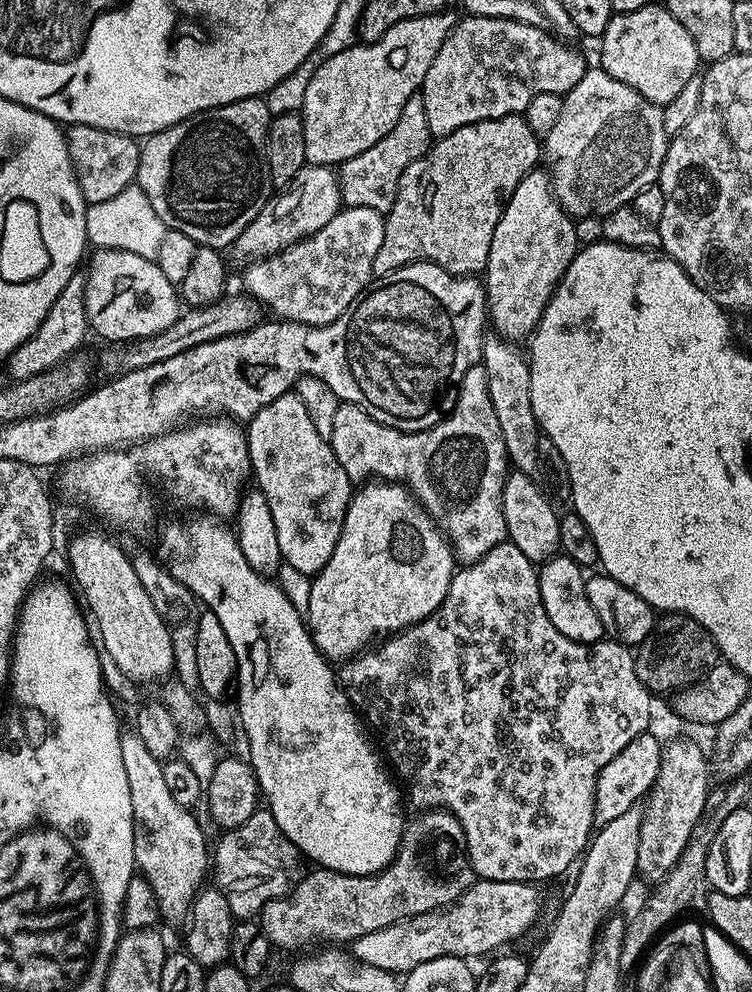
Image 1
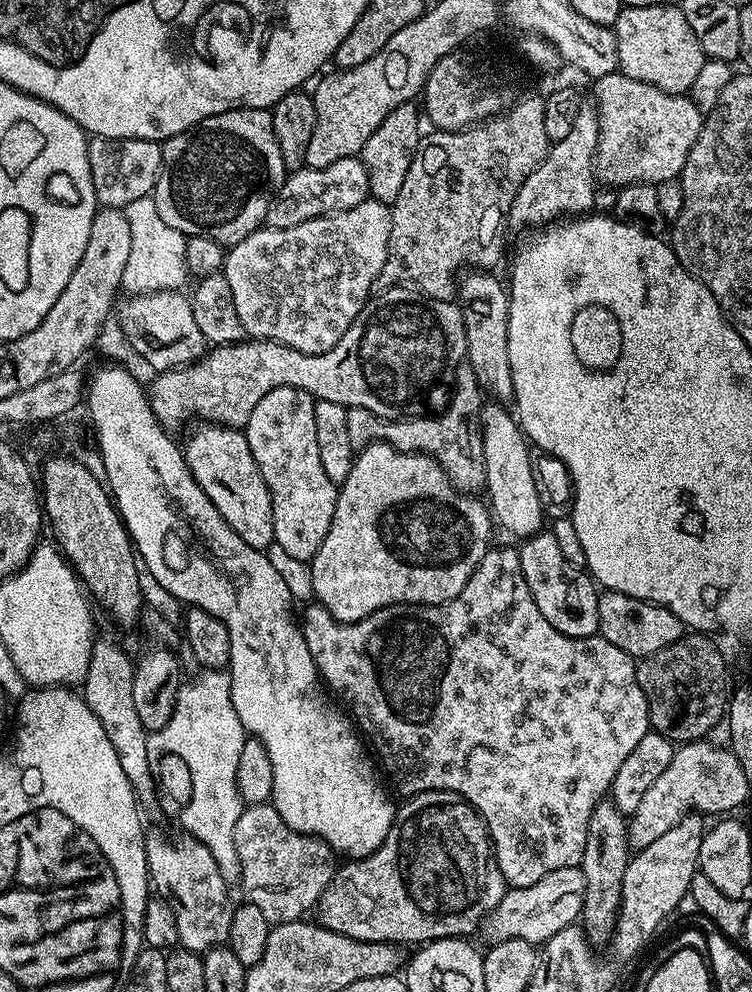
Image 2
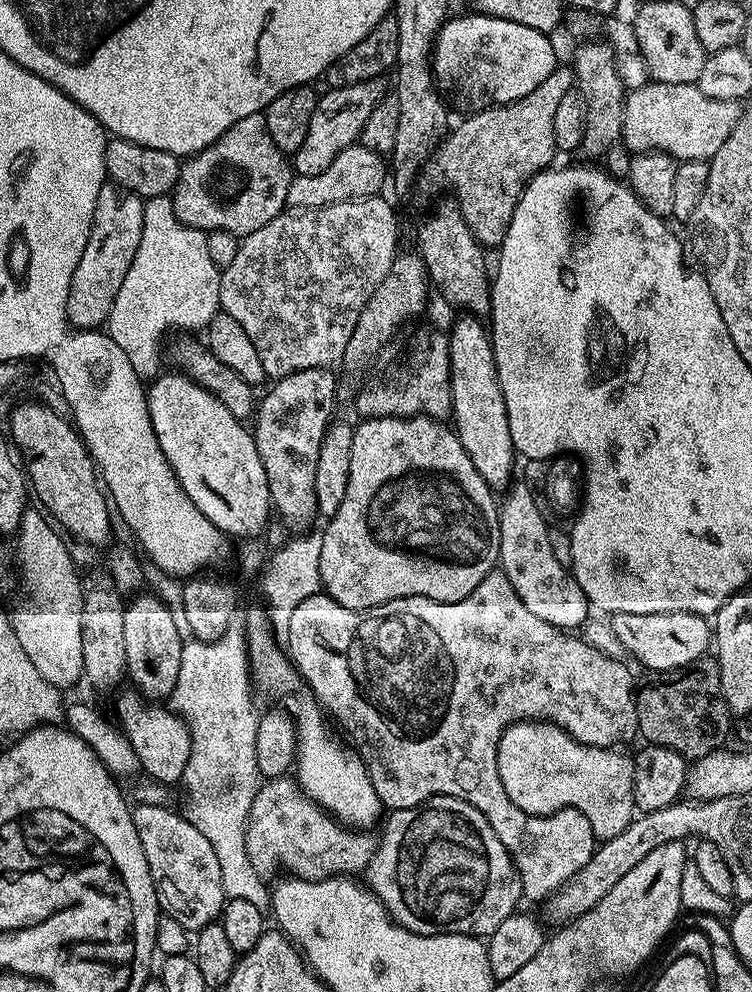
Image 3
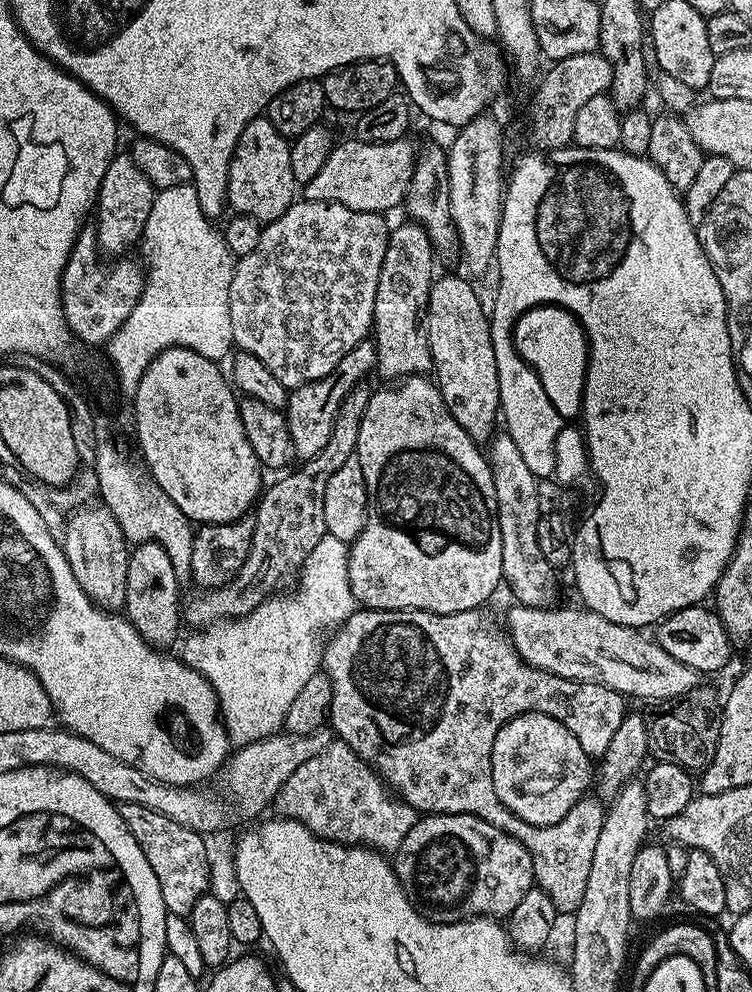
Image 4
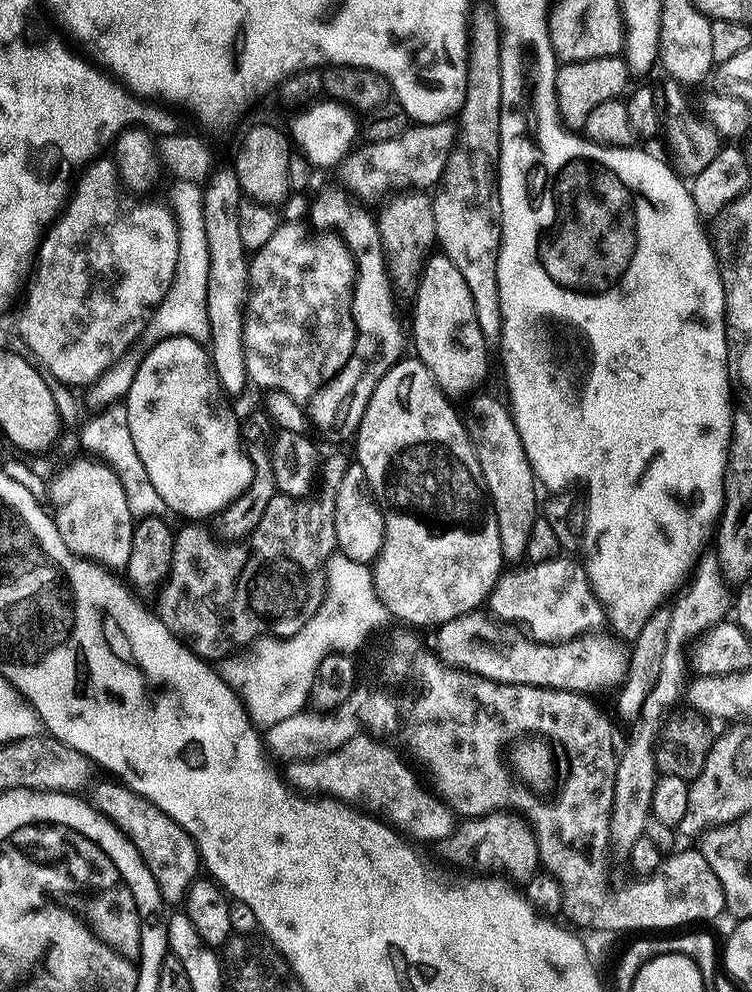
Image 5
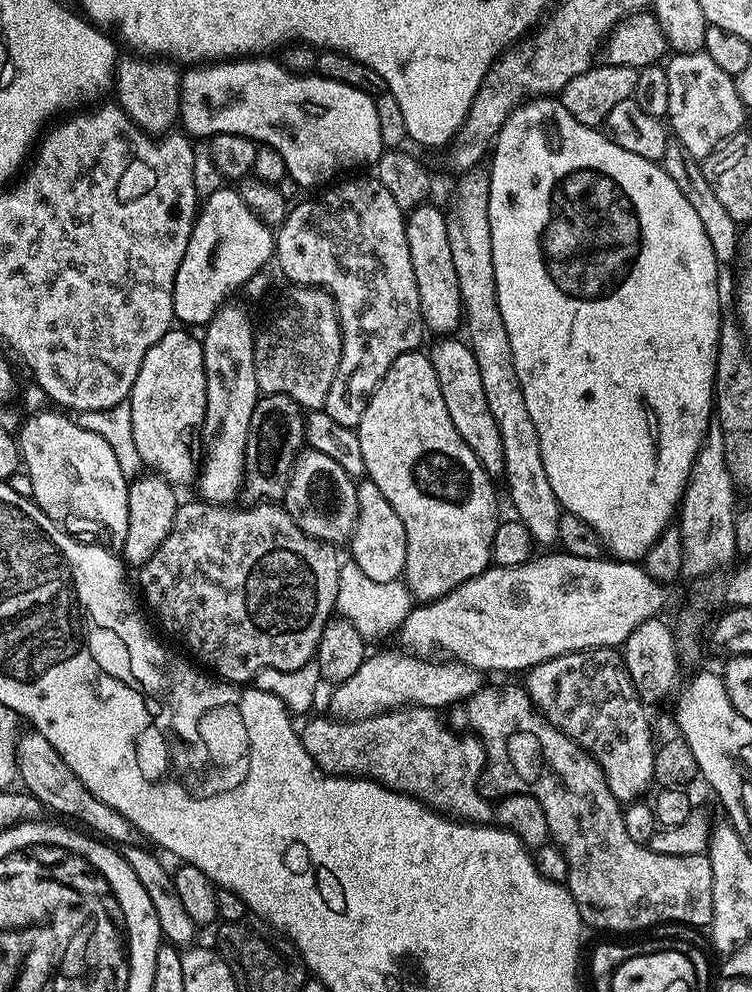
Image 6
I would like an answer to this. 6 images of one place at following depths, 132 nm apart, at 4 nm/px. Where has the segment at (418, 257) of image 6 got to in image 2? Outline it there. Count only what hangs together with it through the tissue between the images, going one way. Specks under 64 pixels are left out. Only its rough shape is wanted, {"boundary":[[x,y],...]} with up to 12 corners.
{"boundary":[[503,403],[480,409],[486,500],[499,527],[535,536],[546,511],[534,452]]}

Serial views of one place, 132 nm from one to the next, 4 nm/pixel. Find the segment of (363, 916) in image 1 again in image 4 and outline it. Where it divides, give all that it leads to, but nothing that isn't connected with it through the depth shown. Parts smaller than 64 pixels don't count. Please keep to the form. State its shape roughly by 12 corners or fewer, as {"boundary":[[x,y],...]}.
{"boundary":[[471,814],[421,815],[391,865],[434,924],[507,918],[526,846]]}

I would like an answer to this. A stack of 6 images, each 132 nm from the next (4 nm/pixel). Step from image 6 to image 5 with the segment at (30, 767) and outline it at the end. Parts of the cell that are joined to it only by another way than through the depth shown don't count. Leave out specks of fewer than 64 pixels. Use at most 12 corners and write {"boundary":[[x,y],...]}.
{"boundary":[[115,779],[92,807],[134,842],[161,901],[179,905],[202,868],[196,844]]}

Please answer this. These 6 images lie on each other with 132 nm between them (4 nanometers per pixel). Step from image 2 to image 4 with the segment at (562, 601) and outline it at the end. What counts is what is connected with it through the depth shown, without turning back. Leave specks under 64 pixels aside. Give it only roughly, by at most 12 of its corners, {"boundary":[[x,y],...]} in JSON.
{"boundary":[[514,438],[486,448],[503,583],[525,608],[557,603],[538,546],[538,478]]}

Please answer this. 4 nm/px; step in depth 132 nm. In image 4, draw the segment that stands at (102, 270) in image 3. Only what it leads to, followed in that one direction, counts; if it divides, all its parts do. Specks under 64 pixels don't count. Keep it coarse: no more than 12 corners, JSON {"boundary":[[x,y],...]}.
{"boundary":[[118,154],[94,205],[96,247],[139,245],[157,188]]}

